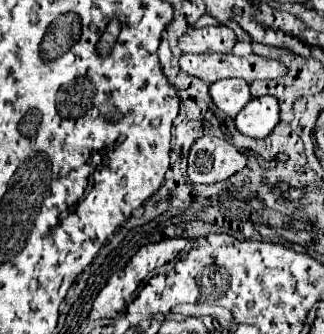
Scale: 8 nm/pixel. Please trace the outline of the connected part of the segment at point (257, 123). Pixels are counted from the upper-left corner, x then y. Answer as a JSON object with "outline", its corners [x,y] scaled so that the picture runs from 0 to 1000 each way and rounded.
{"outline":[[[815,284],[815,290],[772,296],[722,362],[741,398],[802,416],[840,398],[840,386],[858,368],[858,350],[864,350],[864,320],[852,290]]]}

